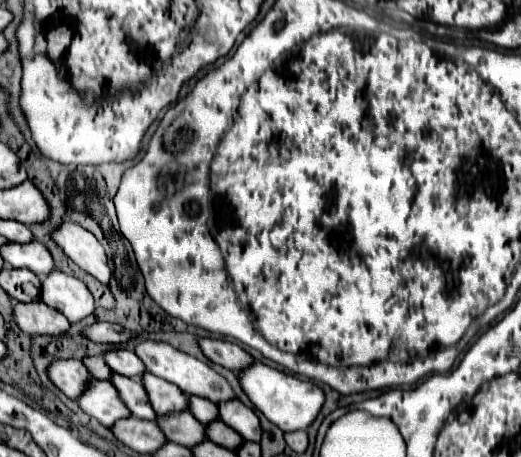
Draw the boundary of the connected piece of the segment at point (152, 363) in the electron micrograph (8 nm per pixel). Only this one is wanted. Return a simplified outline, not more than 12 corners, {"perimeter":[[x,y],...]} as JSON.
{"perimeter":[[166,342],[134,348],[146,370],[184,394],[230,400],[230,384]]}

